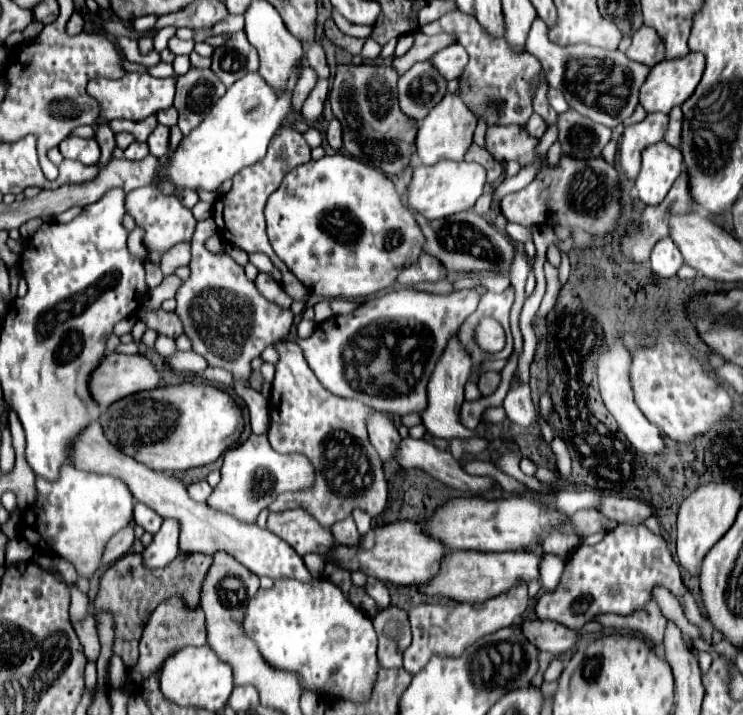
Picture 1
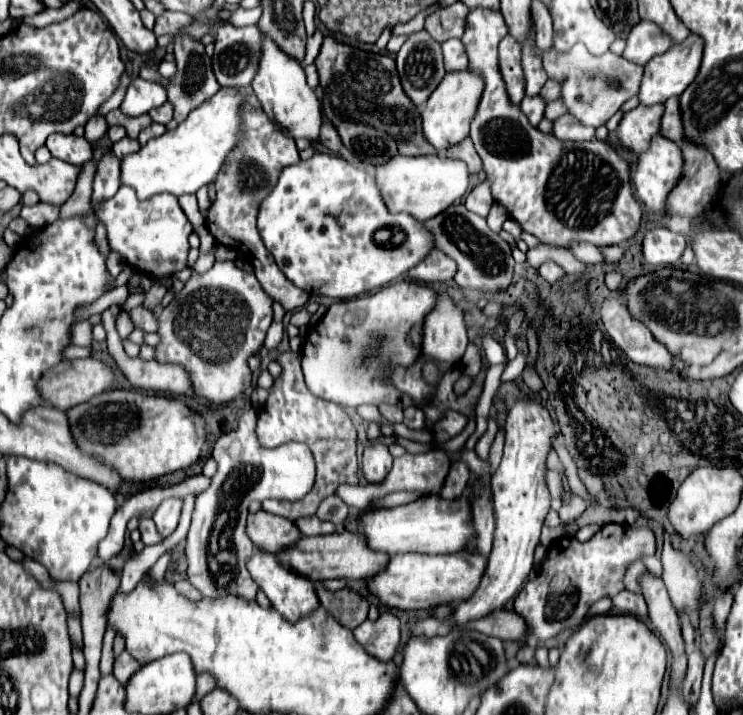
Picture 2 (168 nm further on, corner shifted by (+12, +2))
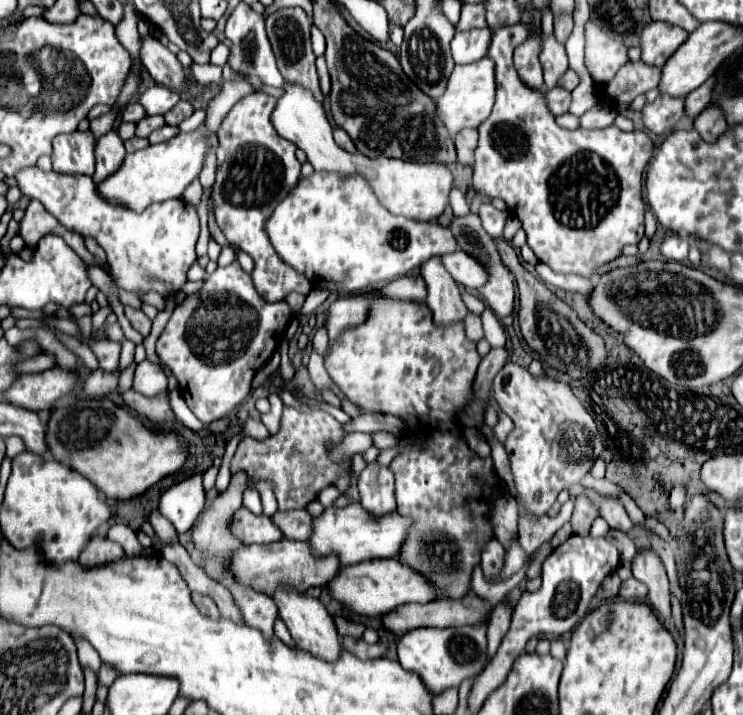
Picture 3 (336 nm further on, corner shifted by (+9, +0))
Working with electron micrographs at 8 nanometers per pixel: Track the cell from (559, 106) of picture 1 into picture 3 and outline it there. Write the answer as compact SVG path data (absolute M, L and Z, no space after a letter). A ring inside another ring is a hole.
M569 69L559 81L559 87L565 87L567 91L573 91L577 85L579 85L579 75L573 69Z

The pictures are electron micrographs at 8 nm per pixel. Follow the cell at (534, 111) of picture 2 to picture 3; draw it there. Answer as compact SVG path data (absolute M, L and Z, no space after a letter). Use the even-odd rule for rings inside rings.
M555 87L551 91L545 91L547 95L547 105L551 107L551 111L555 115L563 115L569 111L569 105L571 105L571 91L563 89L563 87Z

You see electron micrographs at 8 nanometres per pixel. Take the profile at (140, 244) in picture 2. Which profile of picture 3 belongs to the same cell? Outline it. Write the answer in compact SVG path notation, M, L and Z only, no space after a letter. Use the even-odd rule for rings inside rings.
M29 167L19 171L17 175L19 181L19 189L23 195L37 199L43 203L43 207L67 229L73 233L79 233L83 239L85 237L93 237L103 251L107 253L107 263L111 269L111 279L117 287L131 291L135 295L143 295L149 291L157 291L161 297L169 299L173 297L185 283L187 283L187 271L189 267L195 263L197 255L195 255L195 243L199 237L199 219L197 219L197 211L193 205L185 203L183 199L171 199L171 201L163 201L163 203L155 203L151 207L147 207L141 215L139 213L131 213L127 209L115 207L111 203L107 203L105 199L99 197L95 183L91 177L85 175L59 175L55 171L41 171L39 167Z

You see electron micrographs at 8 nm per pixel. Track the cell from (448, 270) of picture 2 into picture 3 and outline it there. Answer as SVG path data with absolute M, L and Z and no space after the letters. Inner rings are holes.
M465 251L443 255L443 265L459 285L463 285L467 291L473 291L473 293L477 293L489 279L487 269Z

